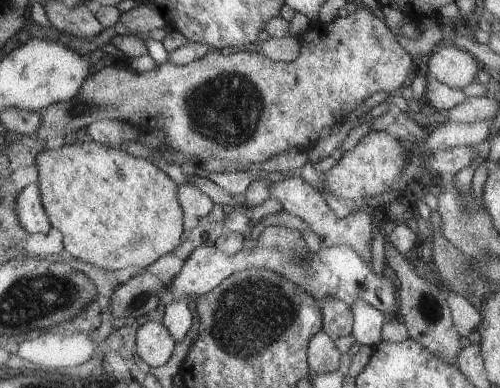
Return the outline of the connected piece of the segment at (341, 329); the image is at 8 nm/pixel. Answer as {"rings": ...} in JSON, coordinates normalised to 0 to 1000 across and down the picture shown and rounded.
{"rings":[[[650,765],[644,778],[644,848],[668,879],[704,861],[708,814],[704,794],[670,765]]]}

